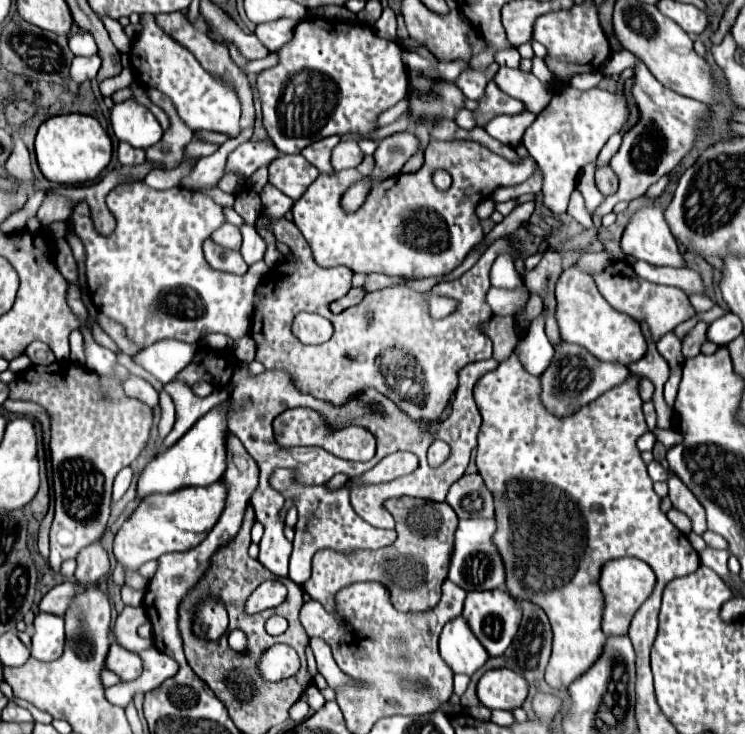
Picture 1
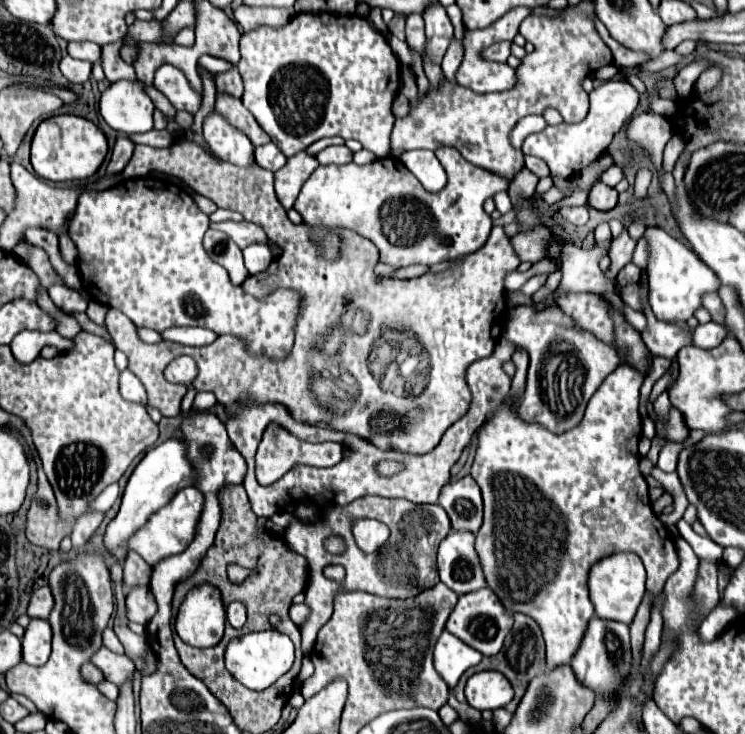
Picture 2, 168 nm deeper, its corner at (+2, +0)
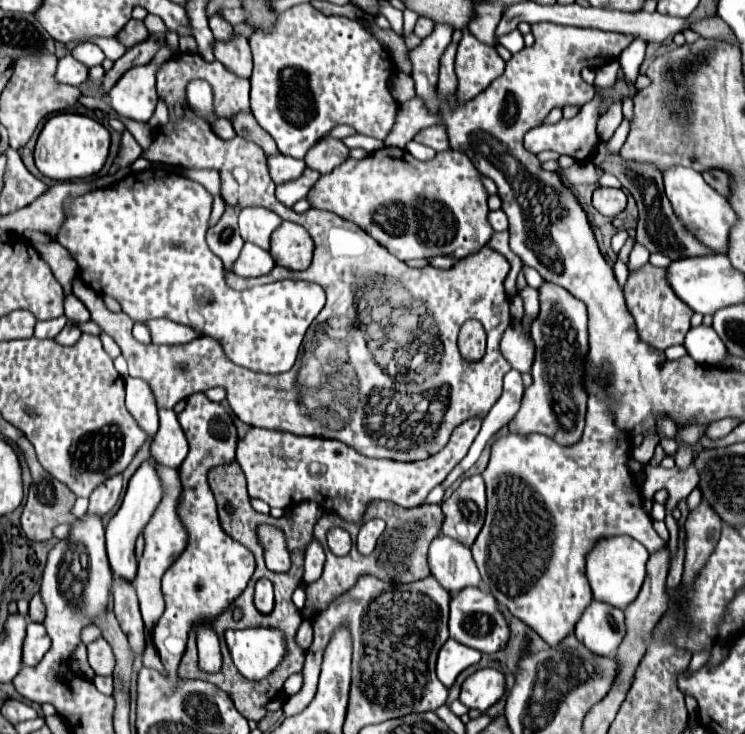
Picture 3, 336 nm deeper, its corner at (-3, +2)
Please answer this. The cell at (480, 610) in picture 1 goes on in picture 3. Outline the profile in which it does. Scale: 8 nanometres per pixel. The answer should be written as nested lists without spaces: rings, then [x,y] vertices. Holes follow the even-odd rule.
[[[464,587],[462,591],[452,595],[450,601],[450,637],[462,645],[468,645],[472,649],[478,649],[482,653],[496,653],[500,651],[508,641],[508,623],[504,615],[500,613],[496,599],[478,587]]]

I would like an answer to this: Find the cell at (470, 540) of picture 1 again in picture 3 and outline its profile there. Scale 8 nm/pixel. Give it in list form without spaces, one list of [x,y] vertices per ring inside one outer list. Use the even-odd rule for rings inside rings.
[[[438,535],[430,543],[428,567],[430,575],[436,577],[438,583],[450,593],[458,593],[464,587],[480,583],[480,573],[470,549],[444,535]]]

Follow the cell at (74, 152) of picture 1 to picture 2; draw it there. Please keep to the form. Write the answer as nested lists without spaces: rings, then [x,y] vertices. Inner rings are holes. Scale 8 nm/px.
[[[53,115],[45,119],[33,135],[31,165],[41,179],[55,181],[55,183],[79,181],[91,177],[101,167],[107,149],[109,147],[103,131],[89,119],[77,115]]]

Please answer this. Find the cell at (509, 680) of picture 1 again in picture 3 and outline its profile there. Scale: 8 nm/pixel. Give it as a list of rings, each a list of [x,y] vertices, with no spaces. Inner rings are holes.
[[[478,669],[472,673],[460,689],[460,701],[468,709],[486,711],[504,695],[504,675],[496,669]]]

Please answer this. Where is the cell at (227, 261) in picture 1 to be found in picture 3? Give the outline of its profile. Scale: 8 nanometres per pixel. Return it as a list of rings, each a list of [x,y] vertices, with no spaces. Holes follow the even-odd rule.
[[[226,205],[220,221],[214,227],[210,227],[208,235],[206,235],[210,251],[222,259],[222,263],[228,271],[232,271],[232,265],[238,259],[240,249],[244,245],[244,241],[238,233],[238,213],[240,213],[240,207]]]

